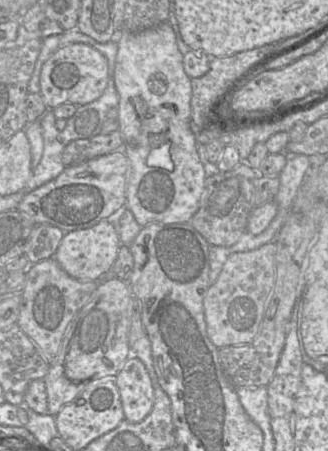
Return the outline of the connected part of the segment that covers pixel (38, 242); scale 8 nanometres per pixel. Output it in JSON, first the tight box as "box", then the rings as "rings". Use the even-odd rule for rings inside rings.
{"box":[24,224,65,264],"rings":[[[41,224],[32,229],[24,255],[31,264],[54,257],[54,254],[65,235],[58,227]]]}

